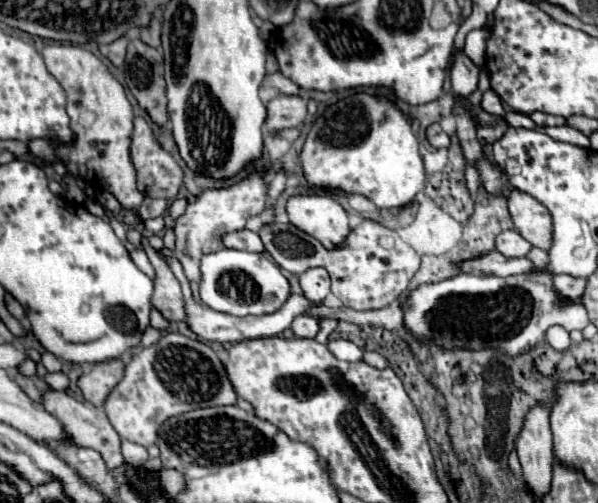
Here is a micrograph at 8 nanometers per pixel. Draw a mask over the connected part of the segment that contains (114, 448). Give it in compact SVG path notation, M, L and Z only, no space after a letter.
M45 390L41 394L41 404L43 408L53 414L61 424L63 424L63 430L67 432L67 436L81 448L91 448L91 450L97 450L105 464L107 464L107 470L113 470L117 466L123 464L123 456L121 456L121 438L119 434L115 432L115 428L111 426L107 414L97 408L97 406L91 406L91 404L83 404L79 400L75 400L73 396L69 396L67 392L57 392L57 390Z

